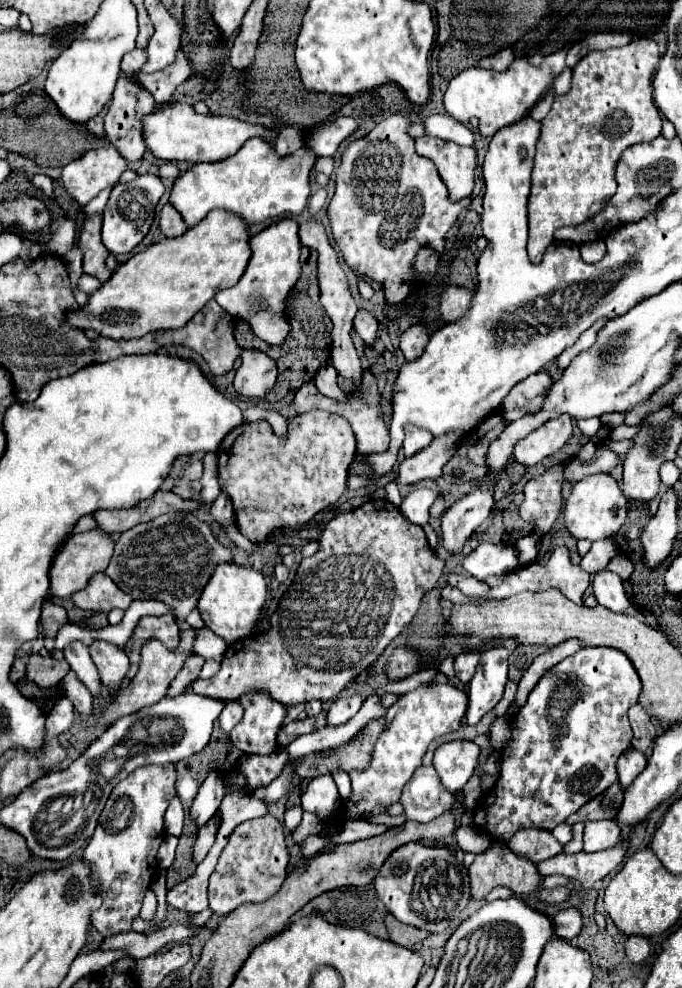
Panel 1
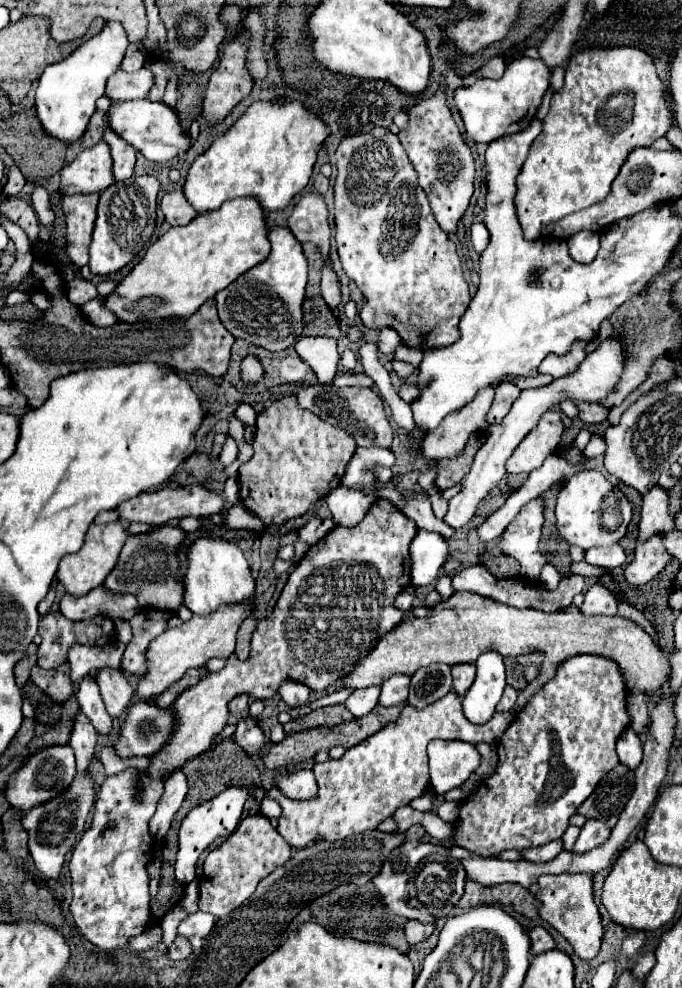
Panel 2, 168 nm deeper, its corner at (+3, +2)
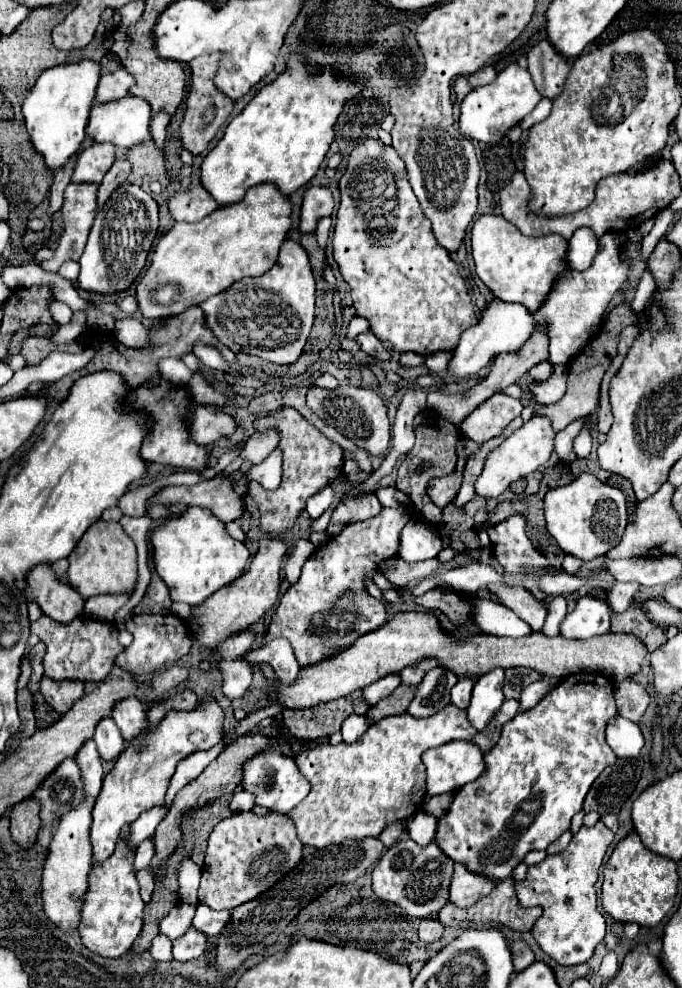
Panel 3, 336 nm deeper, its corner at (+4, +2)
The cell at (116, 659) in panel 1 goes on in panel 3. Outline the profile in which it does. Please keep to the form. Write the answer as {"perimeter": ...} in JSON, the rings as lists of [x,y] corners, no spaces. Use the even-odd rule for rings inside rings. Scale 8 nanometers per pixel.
{"perimeter":[[[127,697],[127,699],[117,701],[115,707],[111,709],[111,717],[113,717],[117,727],[121,729],[121,735],[127,741],[133,741],[135,735],[147,731],[147,721],[145,721],[143,705],[135,697]]]}

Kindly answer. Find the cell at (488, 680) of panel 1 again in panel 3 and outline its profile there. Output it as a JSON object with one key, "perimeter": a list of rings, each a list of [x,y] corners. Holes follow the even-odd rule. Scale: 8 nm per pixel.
{"perimeter":[[[493,669],[475,681],[473,697],[467,709],[469,721],[471,725],[475,725],[475,729],[481,731],[503,703],[505,697],[501,689],[503,689],[503,669]]]}

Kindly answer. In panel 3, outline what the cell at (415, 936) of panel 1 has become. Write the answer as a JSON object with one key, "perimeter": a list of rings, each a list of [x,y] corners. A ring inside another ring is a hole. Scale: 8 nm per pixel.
{"perimeter":[[[423,919],[421,925],[419,925],[419,939],[423,943],[433,943],[433,941],[439,941],[441,939],[441,933],[443,933],[443,925],[439,921],[429,921],[429,919]]]}

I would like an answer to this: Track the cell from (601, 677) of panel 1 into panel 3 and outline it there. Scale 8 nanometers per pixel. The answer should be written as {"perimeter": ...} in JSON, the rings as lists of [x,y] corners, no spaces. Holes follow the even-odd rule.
{"perimeter":[[[599,673],[571,675],[569,681],[573,685],[567,685],[567,679],[563,679],[533,709],[515,715],[503,725],[497,745],[485,755],[487,769],[483,775],[459,789],[449,811],[439,817],[435,837],[443,853],[453,861],[465,863],[471,871],[499,881],[509,879],[525,853],[547,849],[549,843],[569,829],[571,817],[581,811],[583,799],[593,781],[617,759],[605,741],[607,723],[617,715],[611,681]]]}

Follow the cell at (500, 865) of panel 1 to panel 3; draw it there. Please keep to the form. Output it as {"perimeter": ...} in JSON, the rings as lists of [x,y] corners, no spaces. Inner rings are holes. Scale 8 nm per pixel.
{"perimeter":[[[513,879],[499,883],[493,893],[489,893],[471,907],[455,907],[453,903],[447,903],[439,911],[439,919],[443,925],[463,925],[463,921],[485,925],[499,923],[509,925],[515,931],[531,931],[539,915],[541,907],[521,907],[521,903],[517,901]]]}

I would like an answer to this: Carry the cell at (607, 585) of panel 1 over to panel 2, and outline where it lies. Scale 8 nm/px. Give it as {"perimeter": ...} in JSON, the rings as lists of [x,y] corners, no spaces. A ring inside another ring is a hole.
{"perimeter":[[[594,583],[590,587],[590,591],[584,595],[584,603],[580,607],[580,613],[586,617],[616,615],[616,599],[606,587],[602,587],[600,583]]]}

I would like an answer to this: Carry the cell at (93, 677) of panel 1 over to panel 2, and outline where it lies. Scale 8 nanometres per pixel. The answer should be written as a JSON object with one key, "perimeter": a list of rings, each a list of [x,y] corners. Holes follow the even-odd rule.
{"perimeter":[[[84,677],[80,681],[76,697],[80,701],[82,713],[90,719],[94,729],[98,729],[98,735],[108,735],[112,731],[112,717],[106,713],[98,685],[92,677]]]}

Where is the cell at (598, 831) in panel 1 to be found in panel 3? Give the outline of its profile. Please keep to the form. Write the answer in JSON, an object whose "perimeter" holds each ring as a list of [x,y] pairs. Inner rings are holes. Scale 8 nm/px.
{"perimeter":[[[599,819],[593,827],[581,827],[563,853],[531,865],[525,881],[515,883],[517,897],[523,907],[543,907],[543,915],[533,927],[533,937],[539,941],[541,949],[561,965],[579,965],[589,961],[595,947],[605,937],[607,925],[605,917],[597,909],[595,883],[611,841],[613,833]]]}

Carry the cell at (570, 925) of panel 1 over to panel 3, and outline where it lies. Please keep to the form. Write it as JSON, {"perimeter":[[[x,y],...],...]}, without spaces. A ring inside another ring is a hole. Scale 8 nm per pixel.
{"perimeter":[[[513,941],[511,943],[511,953],[513,953],[513,961],[515,961],[515,971],[527,969],[535,961],[535,955],[525,941]]]}

